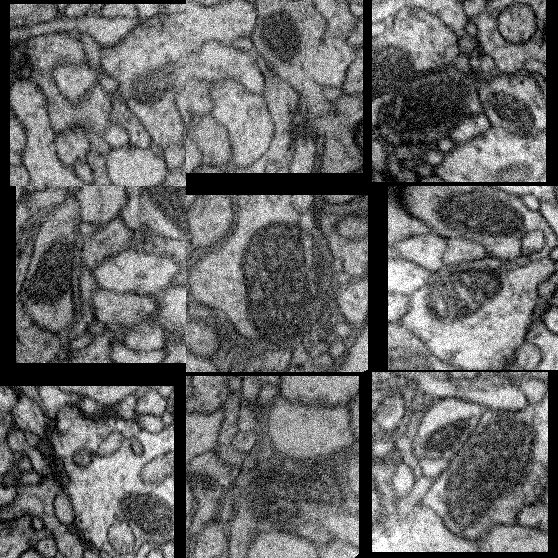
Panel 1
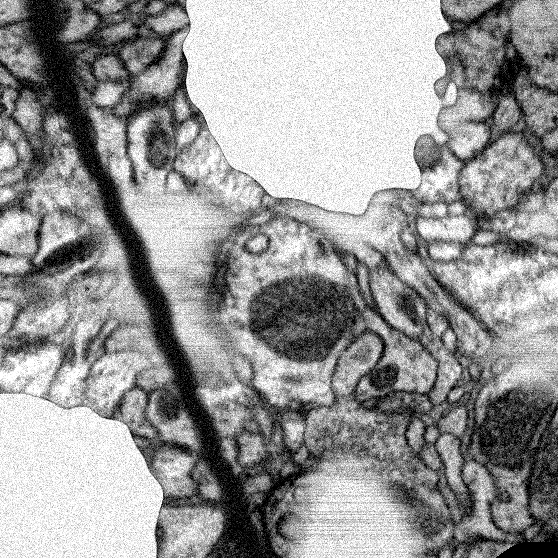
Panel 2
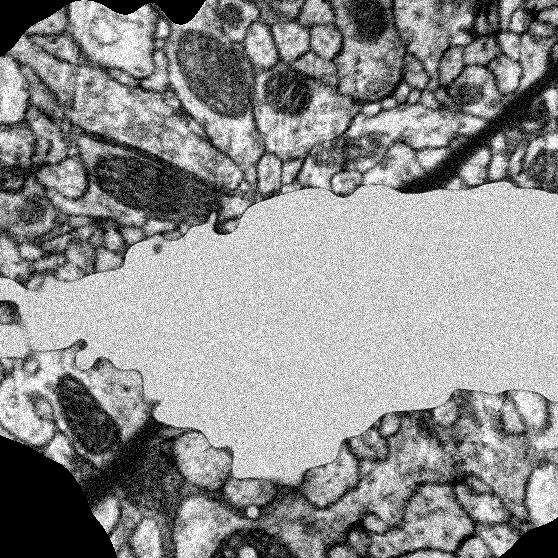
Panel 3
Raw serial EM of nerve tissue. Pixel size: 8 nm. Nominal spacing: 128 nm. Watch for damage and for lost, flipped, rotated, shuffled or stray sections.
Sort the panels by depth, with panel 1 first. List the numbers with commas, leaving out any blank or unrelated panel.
1, 3, 2

